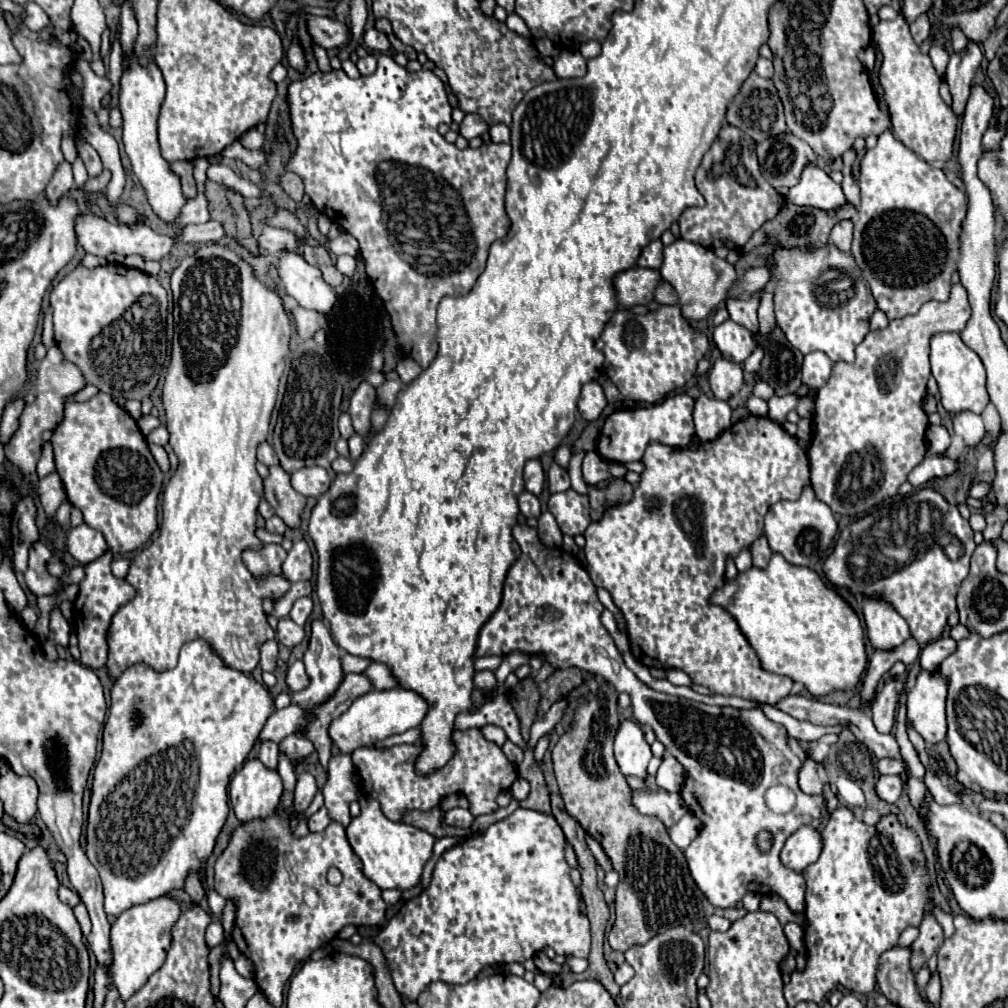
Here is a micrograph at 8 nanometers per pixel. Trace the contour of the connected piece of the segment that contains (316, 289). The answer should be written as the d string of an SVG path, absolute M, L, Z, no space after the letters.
M282 254L278 262L278 276L286 292L302 306L328 314L336 304L336 292L324 282L322 272L310 266L300 254Z

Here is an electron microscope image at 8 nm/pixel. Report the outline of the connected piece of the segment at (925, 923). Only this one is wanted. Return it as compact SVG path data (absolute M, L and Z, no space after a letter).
M928 902L924 908L924 918L920 922L920 936L910 944L910 948L912 948L912 958L910 958L912 970L918 972L920 966L928 962L928 958L938 950L938 946L942 942L944 942L944 936L942 936L942 928L934 916L934 904Z

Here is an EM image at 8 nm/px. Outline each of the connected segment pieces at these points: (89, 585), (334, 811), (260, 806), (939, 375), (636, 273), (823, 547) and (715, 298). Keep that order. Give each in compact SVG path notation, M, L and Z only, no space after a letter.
M106 550L100 558L84 566L86 578L80 584L78 598L74 600L74 628L78 636L78 646L82 652L80 662L88 668L104 668L108 660L108 628L112 616L118 612L122 604L132 600L134 588L120 578L114 578L110 572L110 550Z
M338 754L330 758L328 782L322 794L330 820L348 826L348 820L352 820L348 804L358 798L358 790L352 784L352 758L348 754Z
M250 758L232 776L228 792L234 814L244 824L276 812L282 796L282 780L276 770L268 770L258 758Z
M936 334L936 336L932 336L930 364L932 364L932 376L936 378L938 388L940 388L940 402L950 414L958 414L964 410L970 410L974 414L984 412L984 408L988 404L984 364L978 358L978 354L962 342L960 334Z
M634 266L616 274L614 290L618 304L624 308L632 308L636 304L650 304L654 300L654 288L660 282L658 270Z
M812 486L804 488L802 496L794 502L776 502L764 518L764 532L768 538L770 550L776 554L782 554L790 564L796 564L796 566L814 566L816 562L824 560L836 536L836 530L838 530L838 524L832 510L814 496Z
M682 238L664 248L664 262L660 266L660 274L674 286L682 314L688 320L706 318L722 300L726 300L726 290L736 282L736 270L730 262L718 258L712 250L704 246Z

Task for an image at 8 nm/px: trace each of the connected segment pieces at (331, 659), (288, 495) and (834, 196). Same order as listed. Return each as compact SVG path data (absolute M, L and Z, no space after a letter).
M314 620L310 644L302 658L310 676L310 686L302 692L294 692L292 702L308 712L312 706L328 700L344 676L340 668L340 656L342 652L332 640L326 624L322 620Z
M280 466L270 468L270 476L264 480L264 498L288 528L300 528L300 514L306 506L306 498L292 488L290 476Z
M808 164L802 170L800 182L790 188L786 202L796 204L796 206L814 206L822 210L834 210L840 208L846 198L840 188L822 168Z

